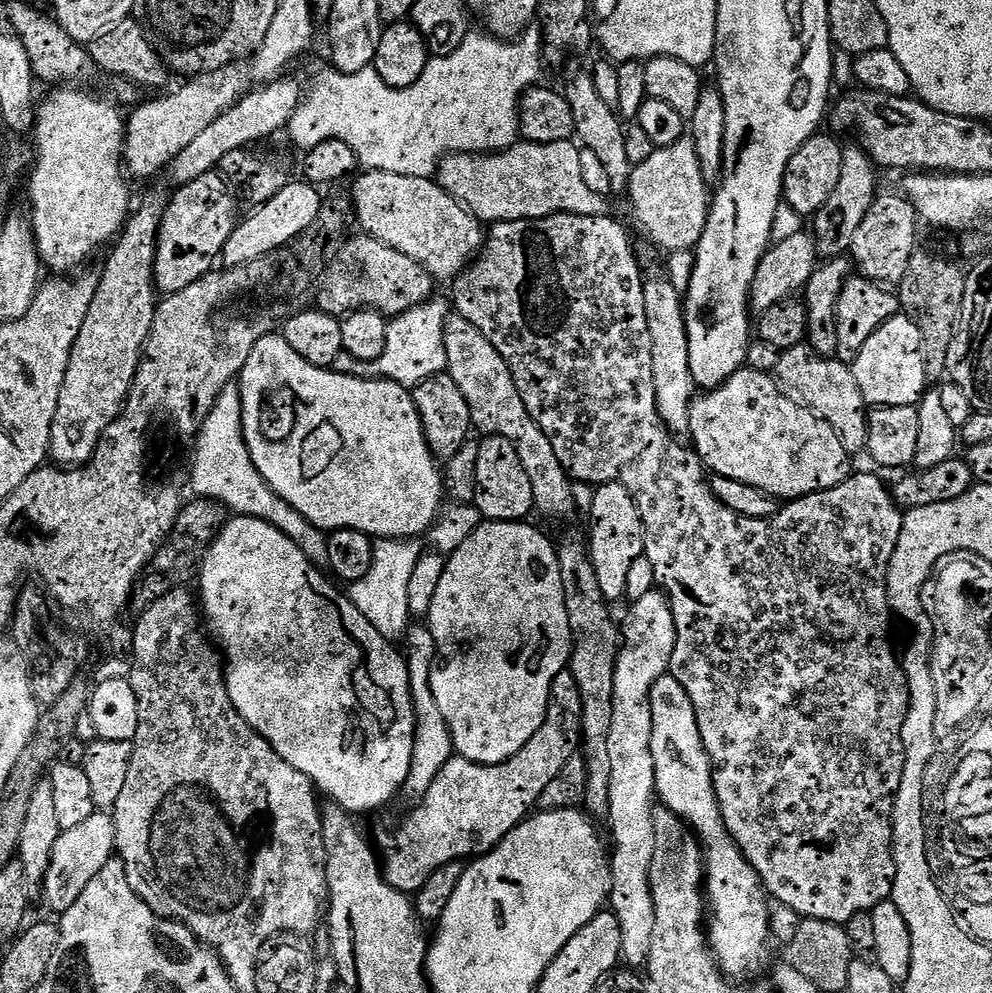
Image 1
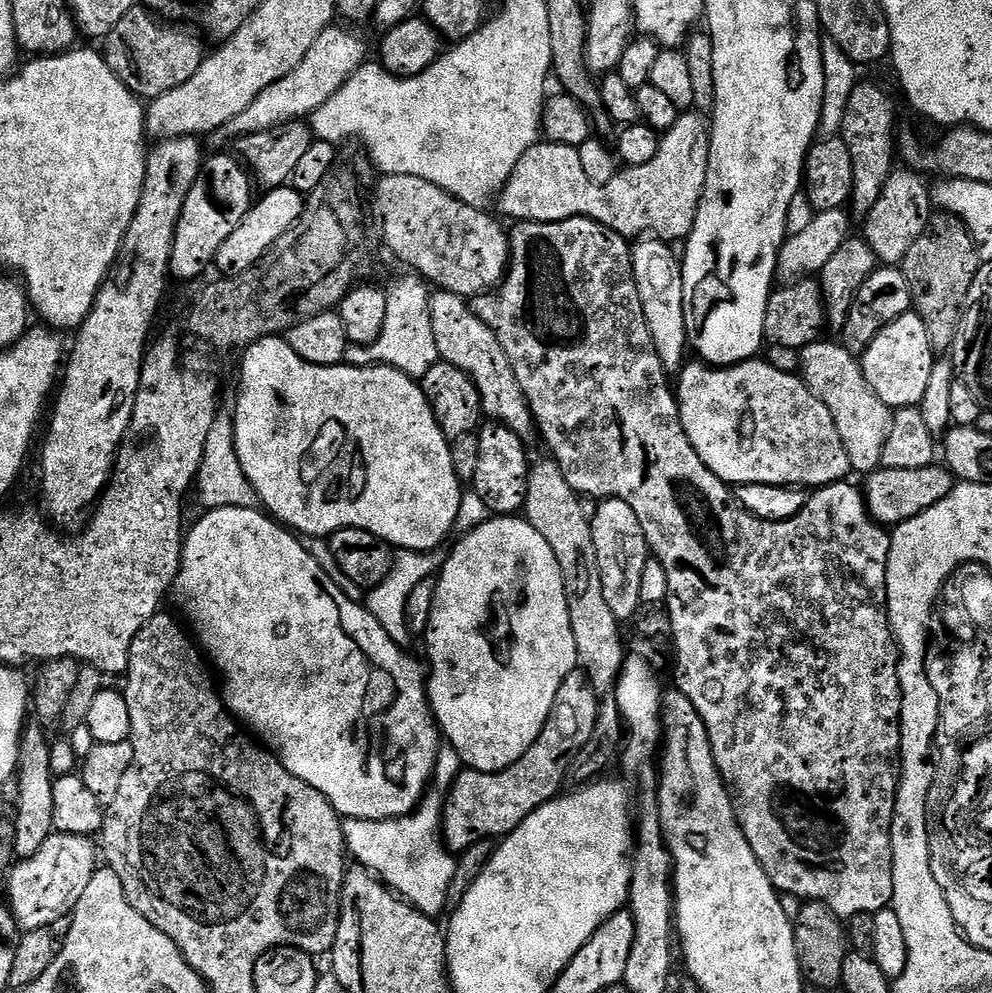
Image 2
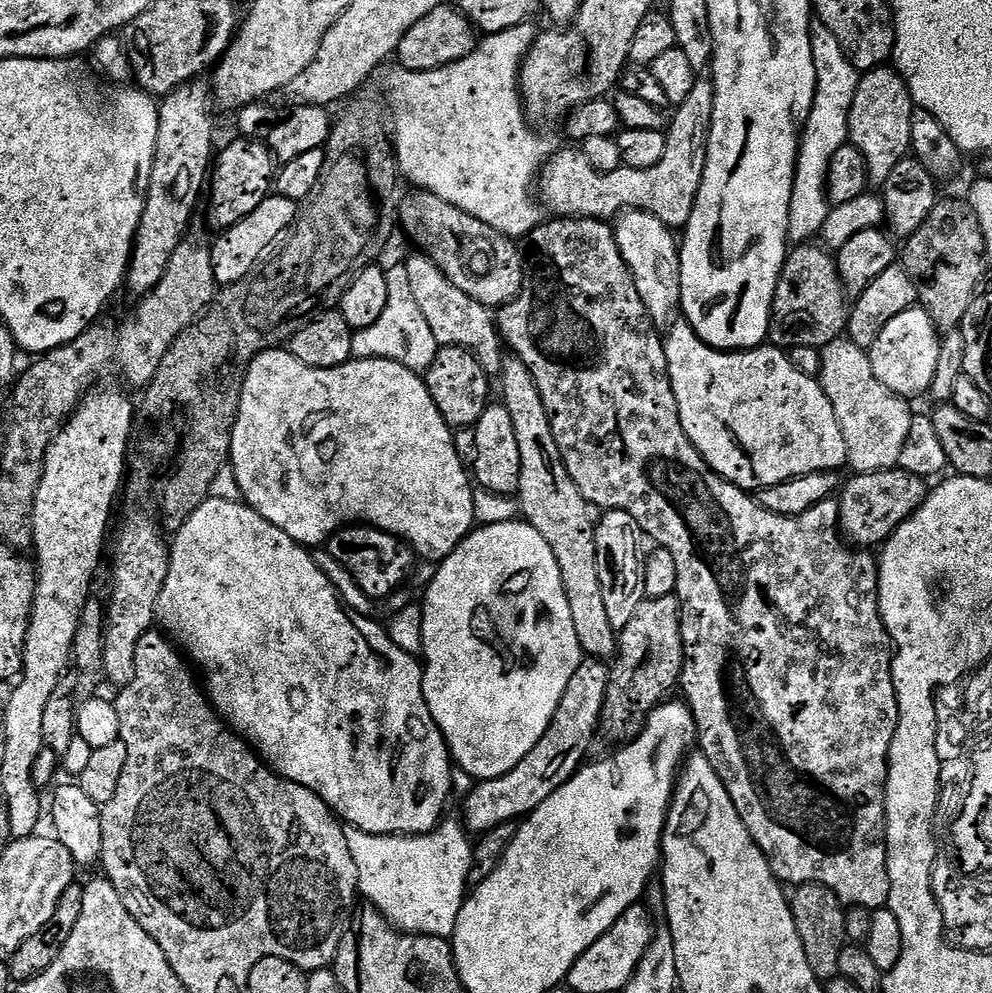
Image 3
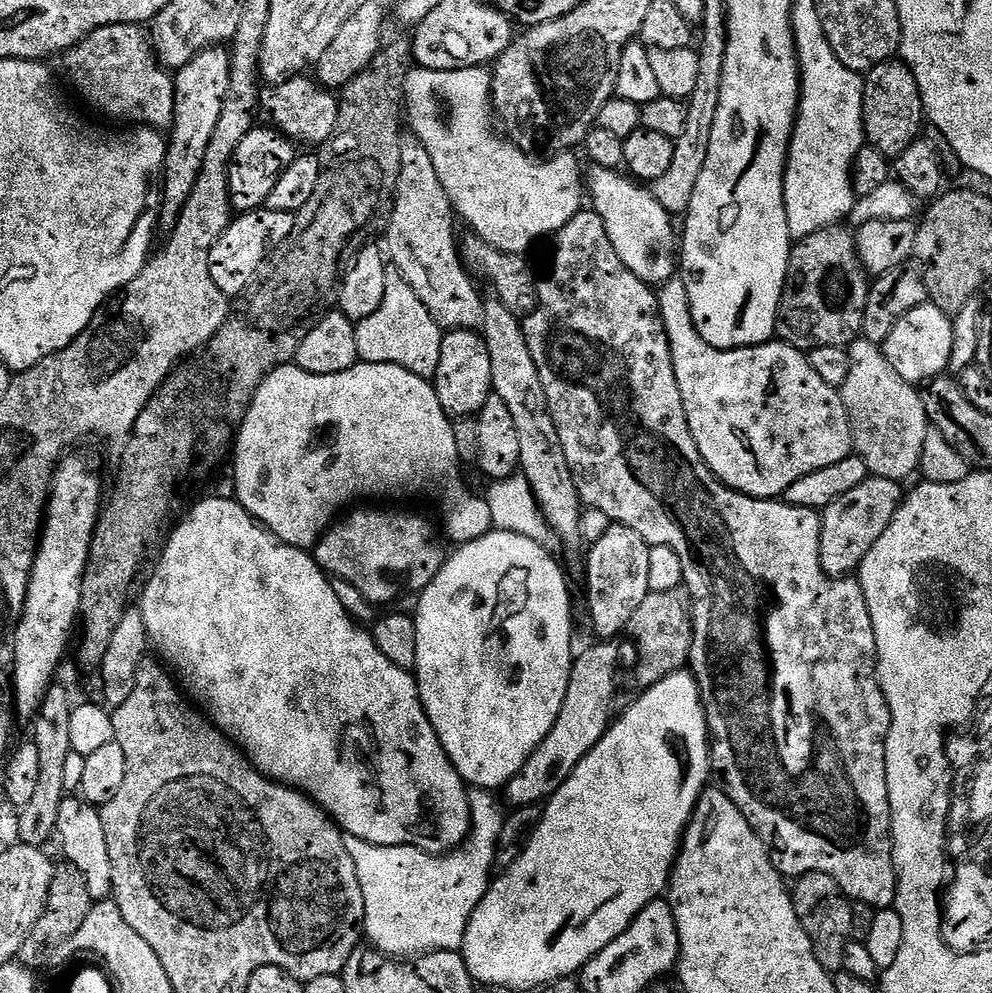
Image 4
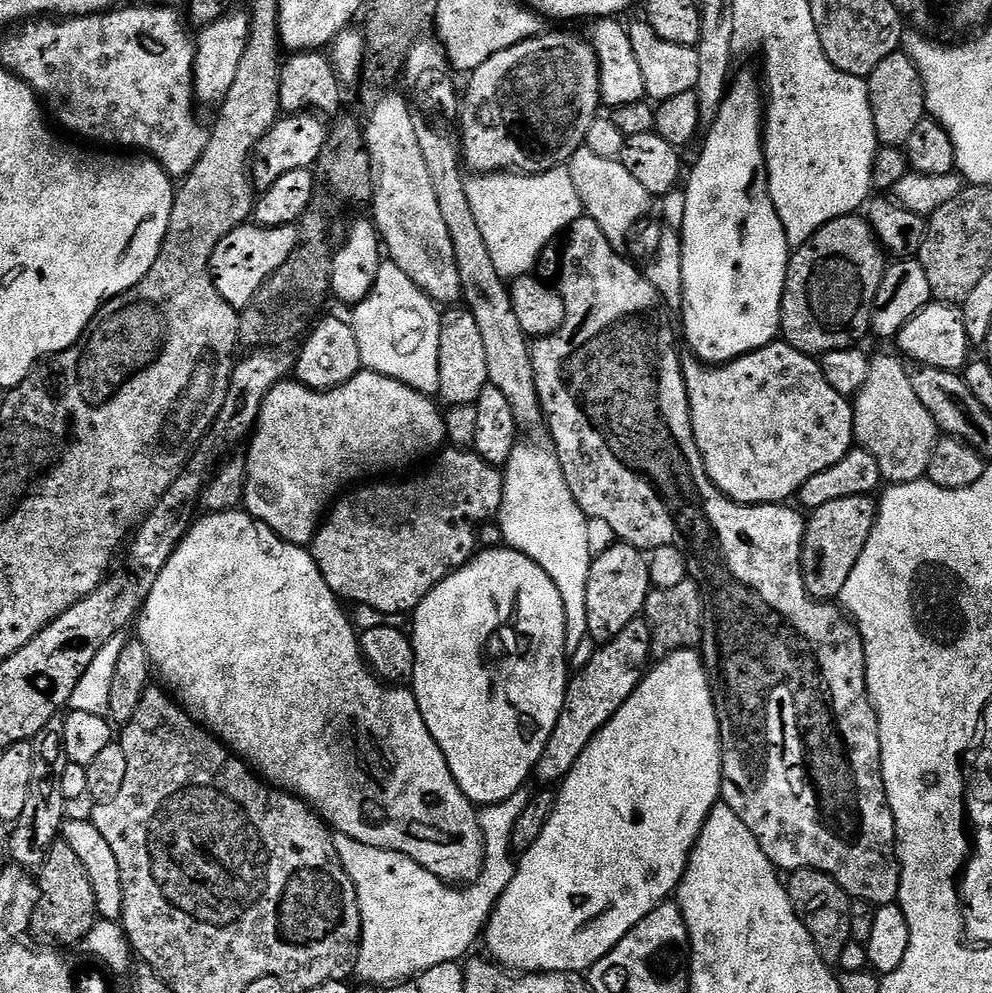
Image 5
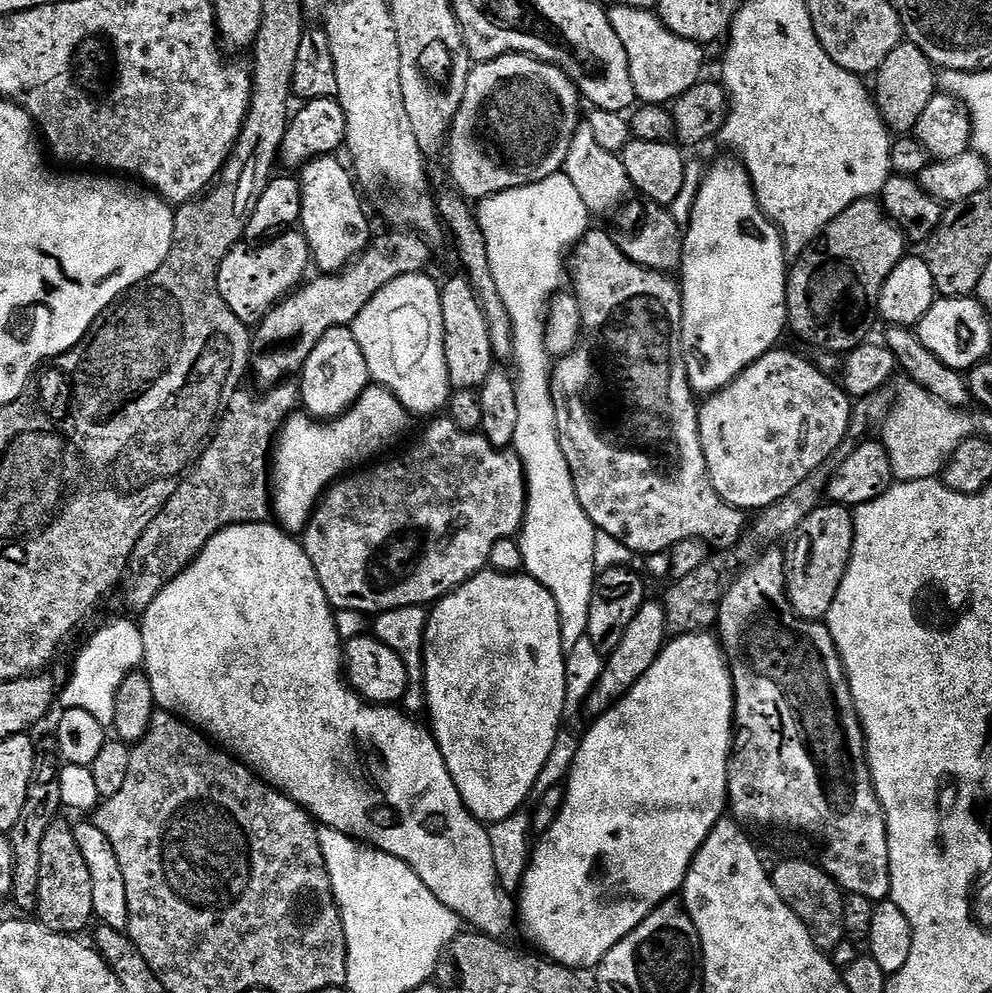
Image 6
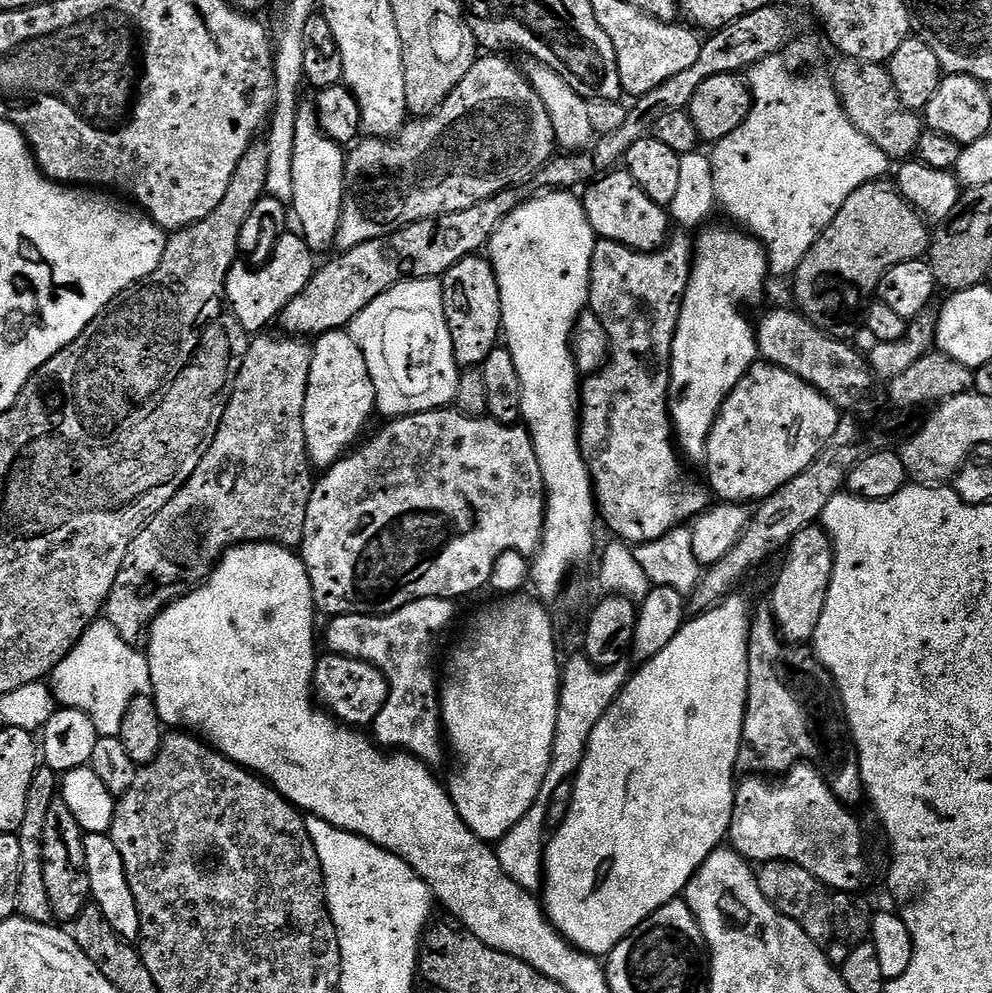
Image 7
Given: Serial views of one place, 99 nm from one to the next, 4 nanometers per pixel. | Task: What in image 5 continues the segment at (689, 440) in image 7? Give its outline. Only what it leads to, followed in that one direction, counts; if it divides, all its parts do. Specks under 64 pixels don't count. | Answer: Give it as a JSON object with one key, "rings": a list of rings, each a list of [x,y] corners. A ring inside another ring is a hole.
{"rings":[[[750,78],[736,79],[731,83],[724,101],[720,107],[720,112],[714,118],[712,124],[707,125],[708,137],[704,140],[704,149],[700,152],[700,157],[696,160],[696,165],[692,168],[692,173],[687,173],[686,183],[682,190],[686,194],[686,218],[682,229],[682,282],[684,283],[684,302],[682,313],[684,312],[684,332],[682,328],[682,340],[688,343],[688,348],[695,359],[708,366],[727,364],[728,361],[744,356],[748,352],[753,352],[759,348],[773,343],[780,332],[780,303],[784,293],[784,283],[788,273],[788,261],[790,259],[790,249],[786,230],[778,218],[778,210],[774,210],[774,202],[770,198],[768,189],[768,172],[764,169],[764,122],[766,119],[766,100],[762,95],[762,90],[754,84]]]}

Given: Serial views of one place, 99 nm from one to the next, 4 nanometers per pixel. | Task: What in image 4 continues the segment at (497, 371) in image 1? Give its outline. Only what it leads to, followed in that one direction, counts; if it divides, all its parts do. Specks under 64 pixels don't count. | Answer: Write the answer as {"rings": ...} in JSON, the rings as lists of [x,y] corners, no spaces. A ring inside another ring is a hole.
{"rings":[[[404,138],[400,142],[400,177],[396,187],[396,201],[392,207],[392,217],[386,229],[388,244],[392,247],[390,252],[391,263],[406,278],[410,290],[418,294],[418,302],[430,310],[430,318],[441,330],[454,328],[479,329],[484,323],[484,301],[476,289],[477,281],[473,279],[467,268],[464,267],[463,259],[458,247],[458,236],[456,240],[456,224],[454,209],[442,182],[438,178],[438,170],[434,170],[434,162],[430,162],[430,154],[426,154],[426,146],[415,138]]]}

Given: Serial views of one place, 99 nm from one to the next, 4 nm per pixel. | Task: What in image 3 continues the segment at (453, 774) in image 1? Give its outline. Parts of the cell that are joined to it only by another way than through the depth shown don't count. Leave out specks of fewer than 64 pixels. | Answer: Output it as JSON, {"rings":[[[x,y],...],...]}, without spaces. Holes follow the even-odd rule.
{"rings":[[[585,658],[580,661],[538,746],[534,746],[534,750],[530,750],[530,754],[526,754],[526,758],[522,758],[514,770],[493,780],[481,780],[467,793],[465,800],[468,801],[464,804],[462,820],[469,833],[483,834],[491,828],[527,818],[534,809],[542,806],[542,802],[546,802],[546,798],[550,798],[550,794],[554,794],[554,790],[580,771],[586,760],[584,755],[592,752],[592,741],[598,736],[609,671],[609,665],[603,660]]]}

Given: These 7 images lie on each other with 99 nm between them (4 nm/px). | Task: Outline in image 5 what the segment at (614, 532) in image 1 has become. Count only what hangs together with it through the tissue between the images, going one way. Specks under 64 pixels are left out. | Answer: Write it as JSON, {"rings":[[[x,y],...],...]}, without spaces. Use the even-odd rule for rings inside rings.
{"rings":[[[617,542],[610,545],[590,566],[590,578],[586,582],[586,622],[588,640],[599,646],[618,638],[630,622],[643,613],[644,603],[653,589],[647,555],[633,544]]]}

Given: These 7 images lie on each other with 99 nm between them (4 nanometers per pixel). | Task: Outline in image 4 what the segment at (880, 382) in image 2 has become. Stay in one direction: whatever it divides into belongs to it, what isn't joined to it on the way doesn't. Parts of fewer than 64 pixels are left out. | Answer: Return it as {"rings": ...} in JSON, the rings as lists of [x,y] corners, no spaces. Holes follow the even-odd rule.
{"rings":[[[930,302],[922,306],[914,306],[910,314],[906,314],[890,330],[890,338],[886,338],[882,349],[885,357],[897,373],[913,386],[923,385],[937,376],[948,372],[950,350],[954,348],[954,326],[952,316],[947,312],[938,310]]]}

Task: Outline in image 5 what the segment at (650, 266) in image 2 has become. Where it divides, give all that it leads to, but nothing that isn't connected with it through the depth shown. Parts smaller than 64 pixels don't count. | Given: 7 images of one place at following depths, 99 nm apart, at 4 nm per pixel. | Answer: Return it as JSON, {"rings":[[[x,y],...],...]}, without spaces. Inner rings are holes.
{"rings":[[[588,148],[577,150],[567,165],[570,178],[574,178],[574,190],[578,190],[578,198],[584,207],[583,215],[598,222],[598,230],[606,234],[606,242],[617,250],[629,247],[630,237],[648,212],[650,197],[648,191],[630,175],[630,170],[622,166],[619,159],[598,158]]]}

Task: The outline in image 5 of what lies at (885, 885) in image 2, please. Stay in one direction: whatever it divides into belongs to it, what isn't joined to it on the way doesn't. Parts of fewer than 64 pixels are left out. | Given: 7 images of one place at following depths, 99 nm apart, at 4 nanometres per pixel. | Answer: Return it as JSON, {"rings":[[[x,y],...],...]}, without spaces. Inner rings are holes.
{"rings":[[[581,215],[580,219],[576,220],[568,227],[563,240],[564,257],[560,260],[560,284],[558,283],[558,291],[562,298],[562,302],[566,306],[564,321],[553,336],[539,337],[539,339],[531,345],[532,365],[534,366],[534,378],[538,386],[540,411],[546,424],[548,420],[548,432],[552,435],[550,444],[556,453],[558,462],[562,466],[562,474],[566,478],[566,486],[570,486],[570,494],[574,494],[574,502],[578,502],[578,506],[588,515],[588,519],[606,522],[606,526],[610,526],[610,530],[614,530],[617,541],[633,544],[635,548],[641,550],[651,550],[658,546],[674,546],[688,560],[689,577],[699,584],[706,605],[704,614],[704,637],[700,639],[698,651],[703,659],[704,668],[708,672],[708,678],[712,681],[712,696],[716,700],[716,713],[718,714],[718,726],[720,727],[720,771],[722,773],[723,783],[726,785],[726,791],[722,796],[723,803],[728,804],[730,810],[734,810],[734,814],[738,814],[738,818],[742,818],[742,822],[746,822],[746,826],[750,826],[750,834],[754,834],[754,838],[758,838],[758,842],[762,846],[766,858],[770,858],[770,862],[777,870],[784,871],[785,868],[785,873],[791,874],[797,872],[800,868],[813,868],[819,872],[825,872],[827,876],[834,877],[838,882],[838,886],[842,886],[842,890],[847,892],[849,897],[864,900],[866,903],[873,906],[896,904],[900,899],[900,861],[896,858],[896,823],[894,822],[894,814],[888,805],[886,790],[884,789],[884,779],[882,778],[882,742],[880,741],[880,727],[878,726],[878,718],[876,717],[876,707],[872,705],[872,699],[868,696],[864,643],[860,637],[860,631],[857,630],[855,624],[852,623],[851,619],[849,619],[835,603],[814,600],[812,595],[806,590],[806,586],[804,585],[804,571],[802,570],[802,562],[800,561],[802,558],[802,546],[804,545],[805,517],[803,515],[800,517],[794,509],[788,508],[792,506],[785,506],[783,503],[739,504],[737,500],[731,500],[730,497],[725,496],[723,492],[719,492],[714,486],[714,482],[706,474],[704,459],[696,445],[694,430],[692,429],[692,415],[688,409],[688,391],[686,390],[686,382],[684,381],[682,355],[680,356],[679,350],[676,349],[676,340],[678,344],[678,332],[677,329],[676,332],[672,329],[672,320],[668,317],[670,312],[663,298],[658,294],[658,290],[654,290],[654,286],[650,286],[650,282],[644,277],[643,271],[641,271],[631,259],[625,258],[625,260],[623,260],[623,258],[620,257],[623,255],[621,255],[617,248],[610,246],[610,242],[606,242],[606,234],[602,234],[602,230],[598,230],[598,222],[594,222],[590,217]]]}

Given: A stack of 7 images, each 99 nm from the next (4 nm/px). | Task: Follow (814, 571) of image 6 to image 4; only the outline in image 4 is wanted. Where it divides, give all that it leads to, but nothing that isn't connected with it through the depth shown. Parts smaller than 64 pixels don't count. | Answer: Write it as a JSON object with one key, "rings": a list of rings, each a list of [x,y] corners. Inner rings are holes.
{"rings":[[[869,475],[862,486],[842,494],[842,498],[834,498],[830,506],[822,509],[820,561],[827,576],[848,578],[859,569],[866,554],[870,554],[870,546],[874,546],[874,542],[878,542],[878,538],[886,534],[886,526],[890,526],[894,514],[904,501],[906,492],[900,488],[903,488],[901,481]]]}

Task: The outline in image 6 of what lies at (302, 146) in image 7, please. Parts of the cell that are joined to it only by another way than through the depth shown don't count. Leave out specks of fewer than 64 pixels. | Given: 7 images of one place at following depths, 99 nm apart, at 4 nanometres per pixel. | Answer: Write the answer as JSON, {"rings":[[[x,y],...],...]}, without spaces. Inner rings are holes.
{"rings":[[[335,155],[319,156],[305,164],[299,173],[300,181],[300,219],[299,231],[303,232],[310,260],[320,267],[324,274],[340,272],[351,260],[356,259],[368,247],[368,216],[364,204],[356,193],[357,181],[347,167],[336,161]]]}

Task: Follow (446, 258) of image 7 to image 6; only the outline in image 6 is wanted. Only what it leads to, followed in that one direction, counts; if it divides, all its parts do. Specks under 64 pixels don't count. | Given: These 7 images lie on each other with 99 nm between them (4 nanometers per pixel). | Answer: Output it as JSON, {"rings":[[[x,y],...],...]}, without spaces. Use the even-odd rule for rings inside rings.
{"rings":[[[392,230],[381,236],[373,235],[369,239],[368,247],[356,259],[351,260],[340,272],[317,275],[317,280],[309,279],[301,283],[287,298],[280,301],[275,308],[266,313],[252,332],[252,358],[250,361],[251,375],[256,375],[260,386],[275,386],[289,378],[295,377],[303,369],[306,358],[314,351],[314,346],[322,342],[322,338],[330,330],[346,328],[352,325],[374,294],[382,290],[394,278],[402,278],[406,274],[424,272],[428,264],[428,244],[423,235],[412,230]]]}

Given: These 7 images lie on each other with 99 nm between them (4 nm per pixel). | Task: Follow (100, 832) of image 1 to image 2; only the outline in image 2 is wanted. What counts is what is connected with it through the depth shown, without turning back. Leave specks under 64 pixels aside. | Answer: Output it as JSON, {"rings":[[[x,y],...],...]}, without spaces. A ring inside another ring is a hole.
{"rings":[[[56,832],[29,860],[20,860],[6,877],[10,907],[16,923],[27,930],[50,926],[63,916],[71,917],[78,906],[78,898],[86,890],[90,878],[98,867],[98,844],[95,839]],[[12,899],[12,900],[11,900]]]}

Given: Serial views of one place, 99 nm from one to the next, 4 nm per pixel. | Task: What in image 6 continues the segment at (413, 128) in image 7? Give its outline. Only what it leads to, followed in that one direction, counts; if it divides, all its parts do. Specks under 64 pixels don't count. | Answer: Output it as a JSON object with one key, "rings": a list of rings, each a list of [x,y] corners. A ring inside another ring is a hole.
{"rings":[[[514,52],[493,60],[477,63],[468,75],[466,94],[458,114],[448,132],[448,176],[457,193],[469,202],[479,202],[487,196],[518,186],[530,186],[557,175],[570,154],[570,142],[576,129],[581,127],[582,97],[576,84],[558,66],[533,56]]]}

